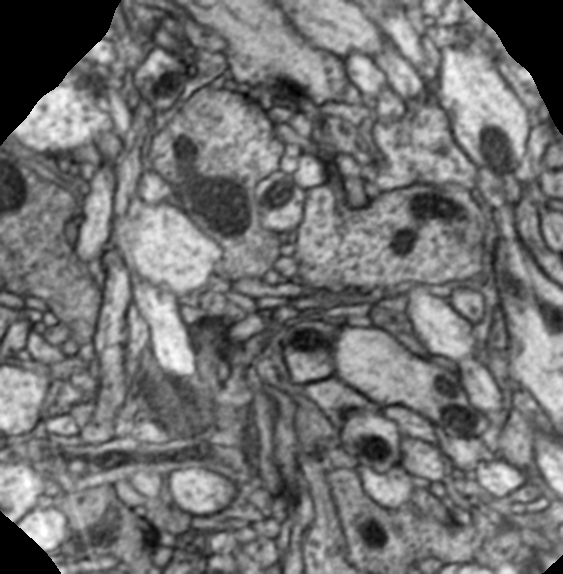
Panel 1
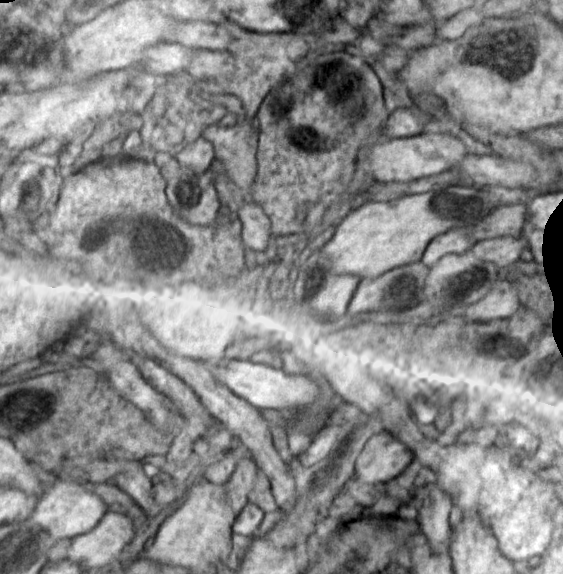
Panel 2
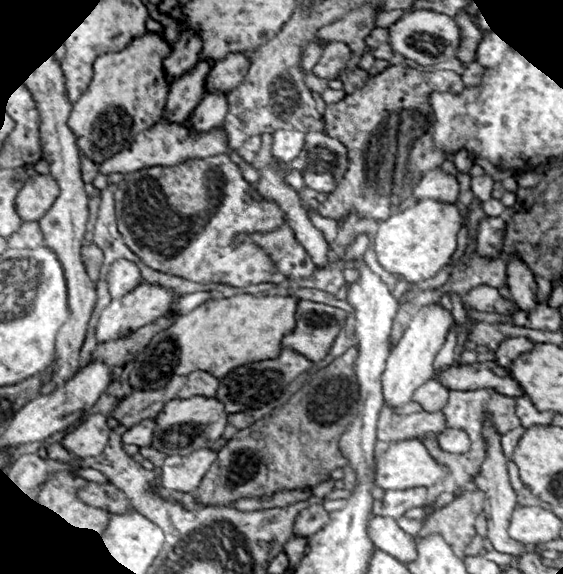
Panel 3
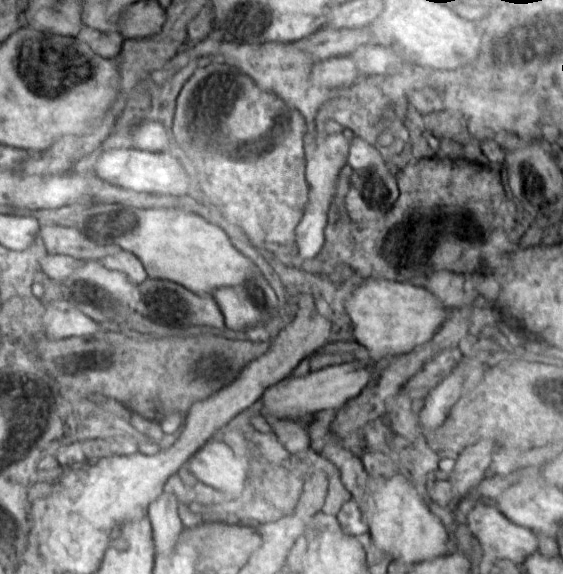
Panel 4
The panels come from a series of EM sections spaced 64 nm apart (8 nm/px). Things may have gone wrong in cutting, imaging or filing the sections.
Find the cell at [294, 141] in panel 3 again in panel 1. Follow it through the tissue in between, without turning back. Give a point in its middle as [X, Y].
[309, 174]

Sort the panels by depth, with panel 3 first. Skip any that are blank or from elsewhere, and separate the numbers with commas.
3, 4, 2, 1

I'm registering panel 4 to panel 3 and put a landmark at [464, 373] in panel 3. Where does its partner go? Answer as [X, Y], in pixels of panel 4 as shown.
[330, 440]

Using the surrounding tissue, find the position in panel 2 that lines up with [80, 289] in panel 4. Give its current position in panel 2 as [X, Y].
[488, 270]

